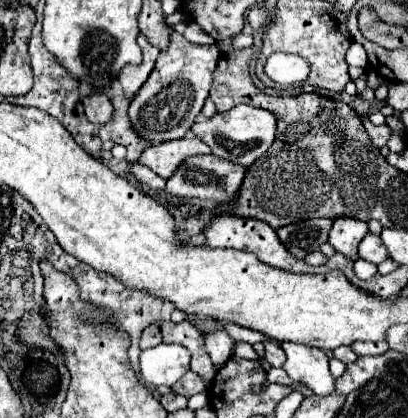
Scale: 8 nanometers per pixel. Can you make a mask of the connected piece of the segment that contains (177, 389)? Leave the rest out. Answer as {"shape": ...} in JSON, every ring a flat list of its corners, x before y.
{"shape":[[188,370,188,372,172,386,172,392,186,396,187,398,202,391,206,391,206,380,204,380,200,374,192,372,192,370]]}

